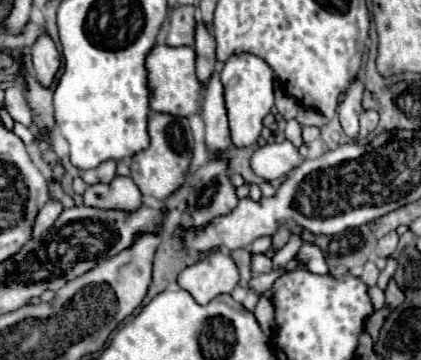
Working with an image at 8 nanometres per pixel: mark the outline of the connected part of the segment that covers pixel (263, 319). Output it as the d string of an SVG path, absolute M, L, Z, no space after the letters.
M265 295L259 297L253 315L255 315L261 329L267 333L267 335L274 334L275 321L273 321L273 305L271 305L271 301L269 301Z

